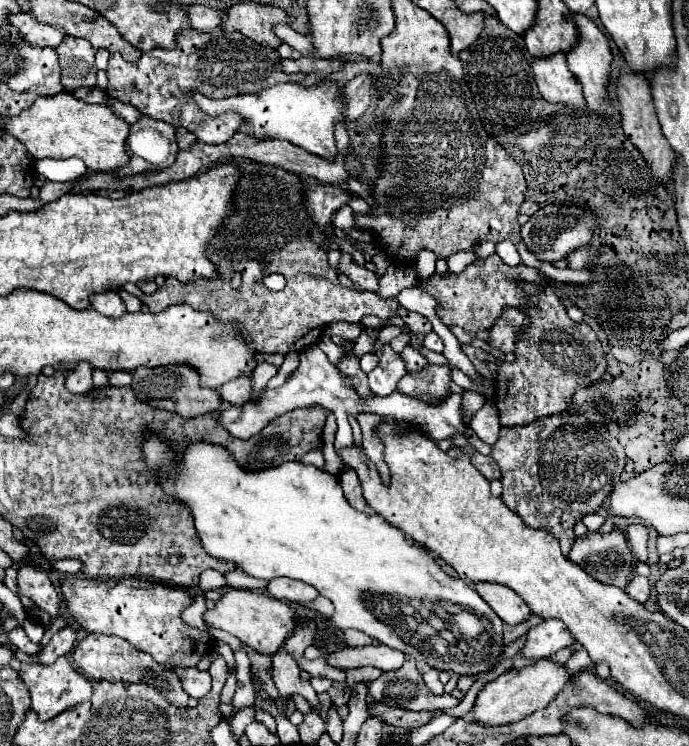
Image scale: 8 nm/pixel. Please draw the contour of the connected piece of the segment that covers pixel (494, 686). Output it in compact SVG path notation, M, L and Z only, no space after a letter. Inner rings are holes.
M552 658L538 660L520 670L508 670L482 688L482 692L478 694L476 704L472 708L472 716L476 722L480 722L484 726L502 726L502 724L518 722L518 720L526 718L528 714L544 708L550 700L554 700L570 678L572 678L572 674L568 672L566 664L558 664Z

